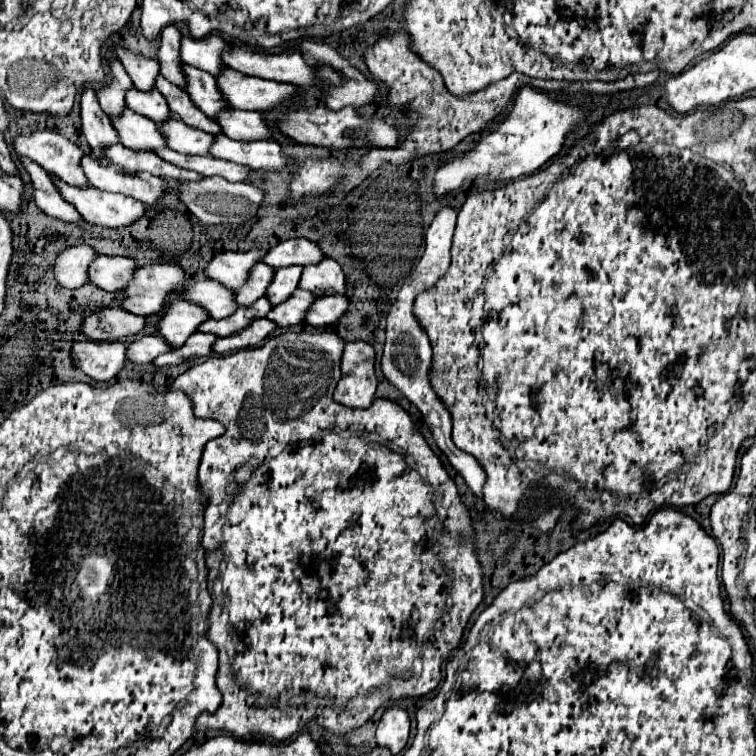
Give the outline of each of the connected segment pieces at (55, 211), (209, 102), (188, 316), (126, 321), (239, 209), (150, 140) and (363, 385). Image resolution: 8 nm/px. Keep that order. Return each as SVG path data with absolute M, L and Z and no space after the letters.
M19 156L19 162L31 178L33 202L37 204L41 212L45 212L51 218L65 220L65 222L83 222L77 210L73 210L73 206L69 206L69 202L65 202L61 194L57 194L57 188L53 186L53 182L49 182L49 174L41 166L37 166L33 160L25 156Z
M181 64L181 70L185 74L185 86L183 90L189 94L191 102L209 118L213 118L213 114L217 114L217 110L225 110L225 102L221 102L221 94L217 94L217 84L215 84L215 76L197 70L193 66Z
M171 300L157 324L157 334L171 348L177 348L207 318L209 316L205 316L205 310L201 310L201 306L193 306L191 302L185 300Z
M101 308L81 322L81 332L93 342L115 342L127 336L135 336L145 326L145 318L125 314L117 308Z
M213 176L213 178L201 178L197 182L179 182L179 200L189 208L193 216L197 216L203 224L241 224L253 218L259 210L259 204L263 200L263 190L255 188L247 182L231 184L225 178Z
M123 110L117 118L111 118L111 124L121 140L121 144L133 150L151 150L165 146L165 138L157 130L157 124L133 110Z
M347 342L341 356L341 380L333 400L349 408L369 408L375 398L375 350L367 342Z

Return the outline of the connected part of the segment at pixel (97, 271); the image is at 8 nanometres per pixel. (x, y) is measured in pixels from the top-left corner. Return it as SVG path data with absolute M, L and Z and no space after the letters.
M97 256L87 270L87 276L93 286L107 290L107 292L119 292L125 282L129 282L129 272L135 270L135 262L131 258L123 256Z

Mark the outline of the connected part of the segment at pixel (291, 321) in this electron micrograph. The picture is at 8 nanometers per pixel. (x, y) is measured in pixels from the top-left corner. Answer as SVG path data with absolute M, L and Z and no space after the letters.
M295 290L285 302L273 306L265 318L281 328L295 326L301 322L301 314L305 314L305 306L309 306L309 302L313 302L313 294L305 294L305 290Z

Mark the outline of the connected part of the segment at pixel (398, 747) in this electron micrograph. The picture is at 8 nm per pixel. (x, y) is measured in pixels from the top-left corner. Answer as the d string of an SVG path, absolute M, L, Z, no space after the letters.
M389 706L383 712L383 716L381 716L379 724L377 724L377 744L387 746L393 754L397 754L407 746L407 740L409 740L409 716L407 716L407 712L403 708L399 708L399 706Z

